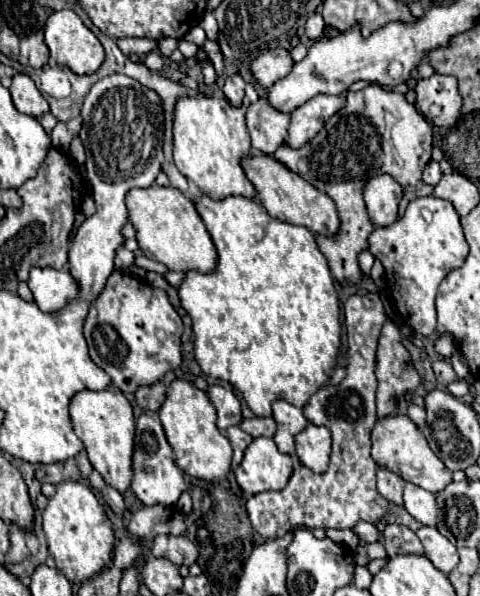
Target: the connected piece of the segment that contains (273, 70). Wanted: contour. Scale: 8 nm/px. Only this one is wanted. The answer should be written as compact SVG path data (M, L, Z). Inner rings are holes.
M273 48L267 50L263 54L259 54L253 62L251 62L251 74L257 80L257 84L261 86L271 86L275 80L281 80L283 76L287 76L293 68L293 60L289 50L285 48Z

